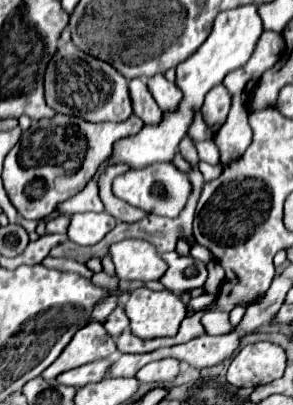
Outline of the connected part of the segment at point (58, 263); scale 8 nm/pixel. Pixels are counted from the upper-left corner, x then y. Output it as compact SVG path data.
M47 256L41 264L47 266L47 268L63 270L63 272L75 272L75 274L81 274L81 276L85 276L85 278L91 278L91 276L93 276L93 272L91 272L85 264L75 262L75 260L69 260L69 258L51 258L51 256Z

